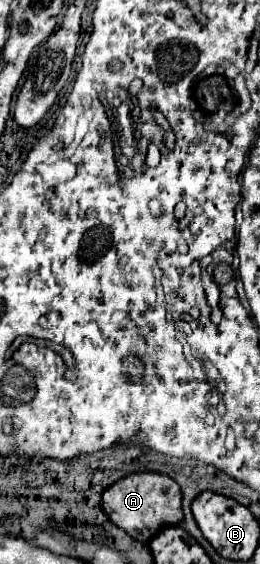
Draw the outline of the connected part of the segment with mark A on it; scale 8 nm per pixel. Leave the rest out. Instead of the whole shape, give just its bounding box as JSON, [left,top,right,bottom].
[103,470,183,542]

